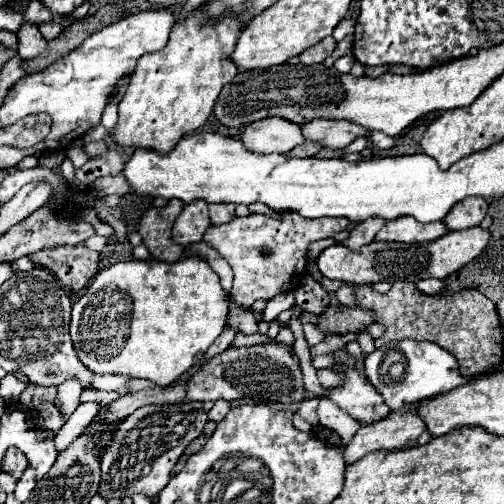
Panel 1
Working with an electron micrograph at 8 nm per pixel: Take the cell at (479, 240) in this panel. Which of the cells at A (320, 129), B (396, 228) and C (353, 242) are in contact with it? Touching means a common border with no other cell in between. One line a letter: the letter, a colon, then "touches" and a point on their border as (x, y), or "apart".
A: apart
B: touches (411, 242)
C: touches (358, 248)

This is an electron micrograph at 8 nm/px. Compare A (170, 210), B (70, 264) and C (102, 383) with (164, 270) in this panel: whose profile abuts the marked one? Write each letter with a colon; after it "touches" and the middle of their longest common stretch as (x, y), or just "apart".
A: touches (167, 261)
B: touches (89, 283)
C: touches (111, 374)

